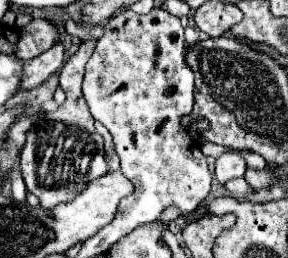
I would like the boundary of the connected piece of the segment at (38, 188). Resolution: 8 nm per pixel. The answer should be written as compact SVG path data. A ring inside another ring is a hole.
M94 38L84 40L78 48L78 52L72 54L68 58L68 62L62 66L62 70L60 70L62 89L58 87L54 94L54 100L60 106L38 118L38 124L34 124L34 128L30 128L30 132L26 132L26 144L20 150L20 172L26 182L26 188L34 196L38 196L40 206L44 206L44 208L54 208L56 204L74 200L74 196L86 186L86 182L104 176L108 172L106 158L116 158L120 162L113 140L112 146L108 146L102 136L104 130L98 130L100 126L105 127L96 121L96 130L94 130L94 118L90 116L90 110L82 96L84 64L88 62L90 54L94 52L94 46L96 46Z

